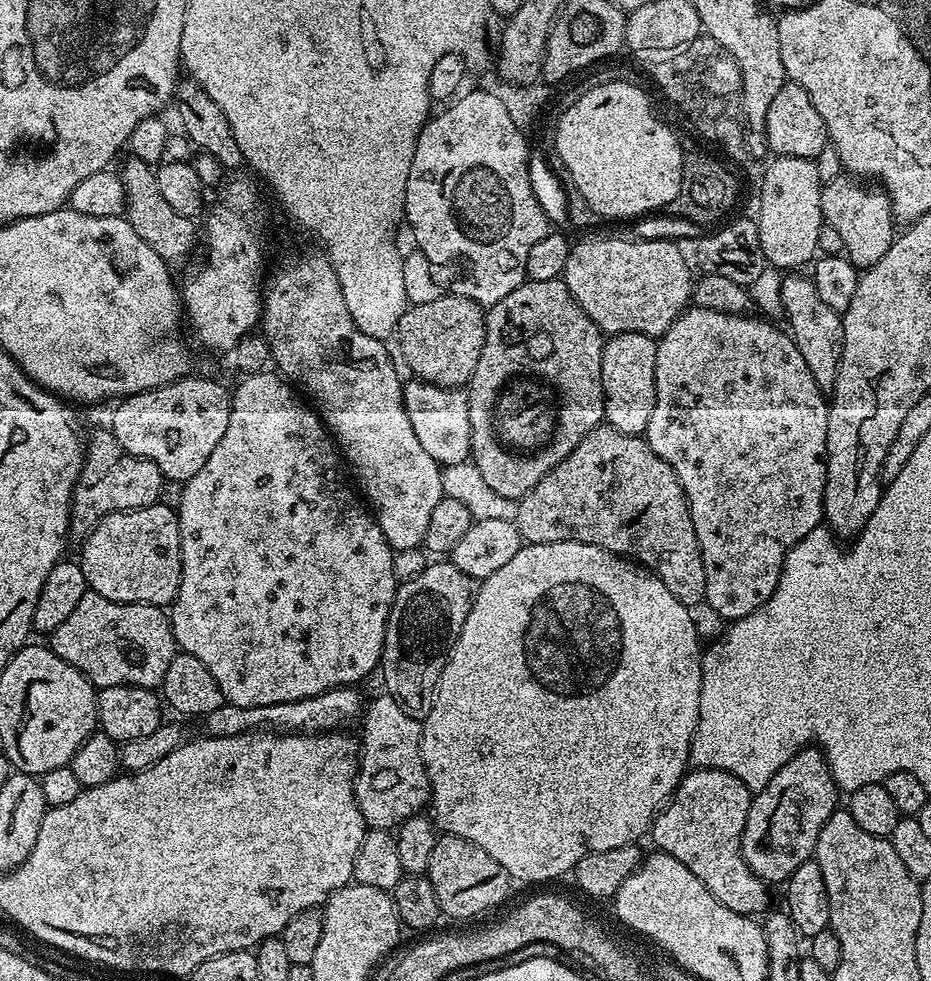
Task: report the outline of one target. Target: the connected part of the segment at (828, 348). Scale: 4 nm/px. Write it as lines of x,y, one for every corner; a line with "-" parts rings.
788,274
780,284
780,304
788,315
787,331
792,341
798,346
798,354
806,361
814,382
820,391
831,393
834,382
838,378
838,366
842,358
844,345
844,321
841,313
830,310
822,298
818,298
818,290
812,285
811,279
804,274

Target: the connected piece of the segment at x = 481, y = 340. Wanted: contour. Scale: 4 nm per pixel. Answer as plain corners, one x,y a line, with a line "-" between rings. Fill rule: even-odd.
445,294
442,298
434,298
434,302
422,302
405,308
394,340
400,343
400,352
413,377
443,388
460,388
467,385
474,374
474,366
478,366
478,354
482,354
482,346
486,342
486,312
470,298

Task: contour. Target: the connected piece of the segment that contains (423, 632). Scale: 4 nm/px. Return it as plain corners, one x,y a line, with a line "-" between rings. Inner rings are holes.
451,562
432,564
421,570
417,576
401,583
396,590
396,597
386,622
384,649
380,655
379,671
384,672
384,684
387,695
392,696
406,710
406,714
423,718
430,714
432,700
436,696
436,687
442,670
448,661
448,655
462,634
462,626
472,609
474,599
474,581
472,577
462,574
458,566

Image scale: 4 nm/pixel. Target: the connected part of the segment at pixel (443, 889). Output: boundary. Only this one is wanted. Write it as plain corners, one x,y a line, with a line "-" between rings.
441,835
434,846
434,854
430,854
426,875
434,886
434,894
438,894
441,913
456,920
480,916
498,907
508,896
510,878
506,870
502,870
502,866
498,866
498,862
494,862
494,858
490,858
482,846
474,846
474,842
466,838

